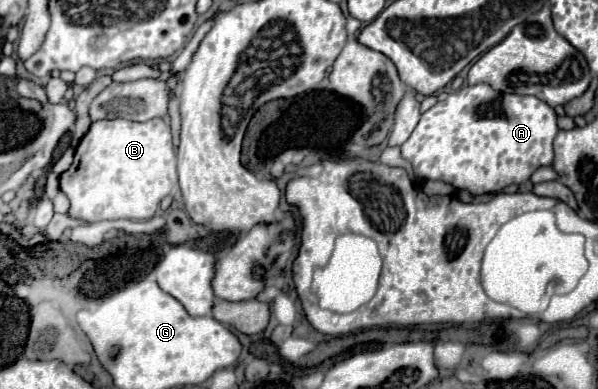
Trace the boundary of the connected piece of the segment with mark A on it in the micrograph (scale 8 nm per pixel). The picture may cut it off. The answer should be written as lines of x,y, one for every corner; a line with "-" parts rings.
463,85
459,91
447,95
445,101
439,101
435,107
431,107
427,113
421,115
421,121
419,125
415,127
415,131
411,133
411,137
401,145
401,155
413,165
413,171
415,175
423,177
423,179
433,179
433,181
445,181
445,183
451,183
455,189
465,189
469,191
471,195
483,195
483,193
501,193
507,185
513,185
513,183
525,183
531,179
531,173
543,165
553,165
553,139
555,135
559,133
559,127
557,127
557,113
553,107
549,107
545,101
537,99
537,97
531,97
531,95
515,95
515,93
499,93
495,89
491,89
491,85

